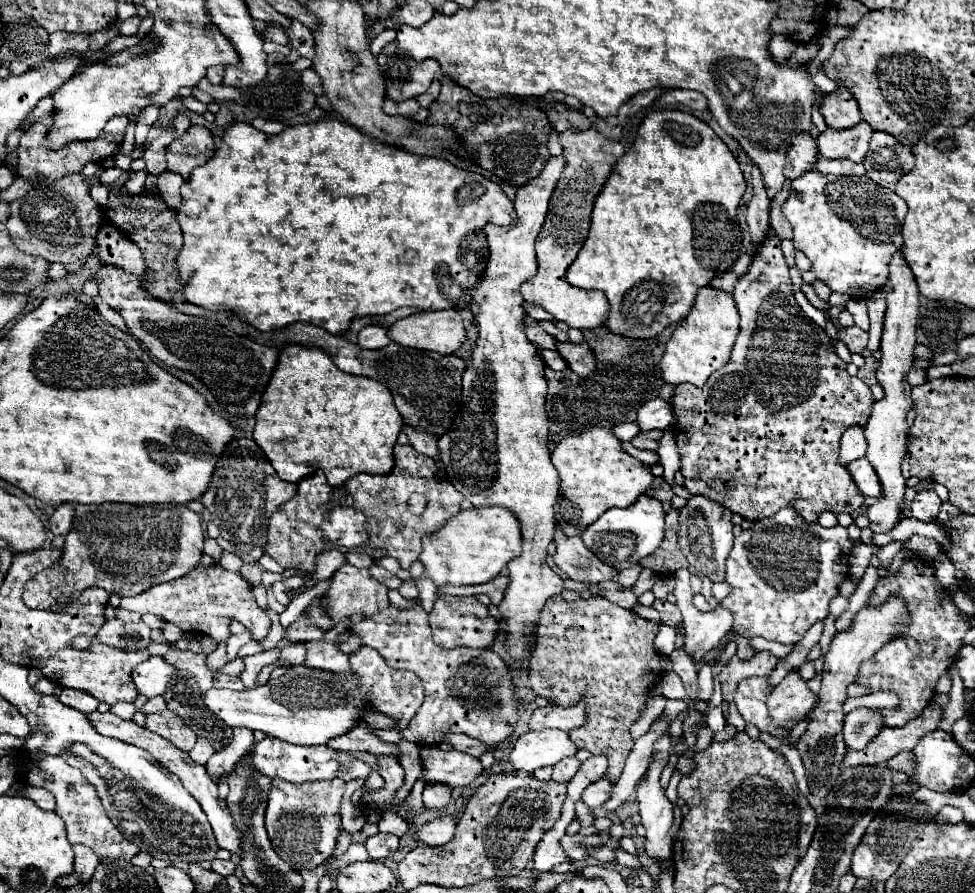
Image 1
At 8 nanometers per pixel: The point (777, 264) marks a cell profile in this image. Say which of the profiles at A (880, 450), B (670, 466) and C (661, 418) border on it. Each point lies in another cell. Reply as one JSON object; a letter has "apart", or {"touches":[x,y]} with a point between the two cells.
{"A":{"touches":[870,415]},"B":{"touches":[677,449]},"C":{"touches":[675,414]}}

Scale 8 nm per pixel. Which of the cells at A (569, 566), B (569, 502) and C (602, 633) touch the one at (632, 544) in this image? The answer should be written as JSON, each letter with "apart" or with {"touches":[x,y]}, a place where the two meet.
{"A":{"touches":[596,555]},"B":{"touches":[611,508]},"C":"apart"}

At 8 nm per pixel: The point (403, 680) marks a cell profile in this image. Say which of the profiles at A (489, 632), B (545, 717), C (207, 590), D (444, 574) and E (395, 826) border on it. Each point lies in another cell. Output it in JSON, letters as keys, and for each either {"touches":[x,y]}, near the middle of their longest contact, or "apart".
{"A":"apart","B":"apart","C":"apart","D":"apart","E":"apart"}

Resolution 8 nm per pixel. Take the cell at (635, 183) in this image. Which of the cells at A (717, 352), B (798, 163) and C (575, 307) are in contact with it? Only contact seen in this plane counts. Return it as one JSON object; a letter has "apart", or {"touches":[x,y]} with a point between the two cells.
{"A":{"touches":[693,300]},"B":"apart","C":{"touches":[591,289]}}

